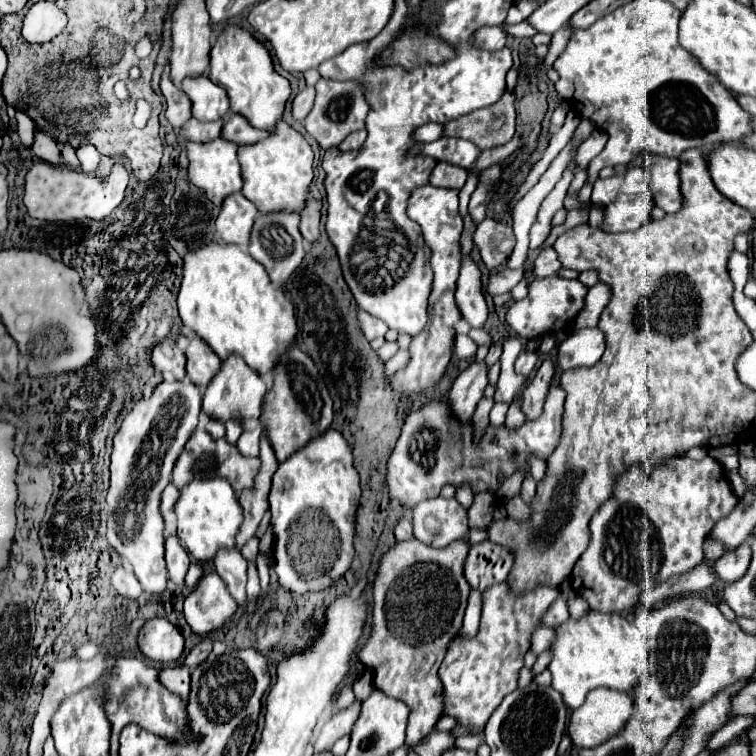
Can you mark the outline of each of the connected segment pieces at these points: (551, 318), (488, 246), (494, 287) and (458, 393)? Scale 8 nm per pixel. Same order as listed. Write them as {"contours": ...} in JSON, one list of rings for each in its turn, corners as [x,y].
{"contours":[[[[549,275],[545,279],[537,279],[529,285],[529,293],[525,299],[515,301],[507,311],[507,323],[521,337],[543,337],[547,333],[557,333],[567,327],[585,305],[587,287],[579,279],[563,279],[559,275]]],[[[483,219],[473,237],[479,247],[481,259],[487,267],[503,265],[515,247],[515,235],[509,225],[497,223],[493,219]]],[[[499,269],[495,275],[489,277],[489,285],[487,285],[487,293],[491,297],[501,295],[511,291],[513,285],[517,285],[521,281],[521,271],[511,271],[511,269]]],[[[473,361],[467,369],[459,373],[459,377],[453,383],[453,389],[449,393],[449,405],[457,419],[469,421],[475,413],[475,407],[479,399],[483,397],[483,391],[487,387],[487,365],[485,361]]]]}

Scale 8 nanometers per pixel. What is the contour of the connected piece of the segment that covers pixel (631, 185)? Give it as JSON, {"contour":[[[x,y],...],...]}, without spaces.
{"contour":[[[645,163],[633,165],[625,173],[625,179],[623,179],[623,185],[621,185],[621,193],[627,193],[627,195],[645,193],[645,191],[649,191],[649,183],[651,183],[649,165],[645,165]]]}

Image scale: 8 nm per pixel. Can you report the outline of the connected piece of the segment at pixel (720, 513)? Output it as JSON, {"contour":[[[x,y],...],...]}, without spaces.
{"contour":[[[689,457],[671,459],[659,465],[651,477],[643,473],[643,467],[633,465],[623,477],[617,479],[617,489],[609,501],[605,501],[591,519],[591,541],[587,551],[575,563],[569,583],[573,591],[587,599],[591,609],[603,613],[619,613],[633,609],[643,591],[655,589],[659,583],[673,575],[687,573],[703,563],[703,543],[711,533],[713,525],[727,517],[739,503],[733,489],[729,489],[729,479],[721,467],[711,457],[703,461],[693,461]]]}

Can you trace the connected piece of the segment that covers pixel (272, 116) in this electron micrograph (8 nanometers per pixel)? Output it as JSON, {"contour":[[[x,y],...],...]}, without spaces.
{"contour":[[[229,25],[219,33],[211,49],[209,79],[227,91],[231,111],[243,115],[255,129],[265,129],[271,133],[283,119],[285,103],[291,97],[291,83],[275,71],[269,51],[249,31]]]}

